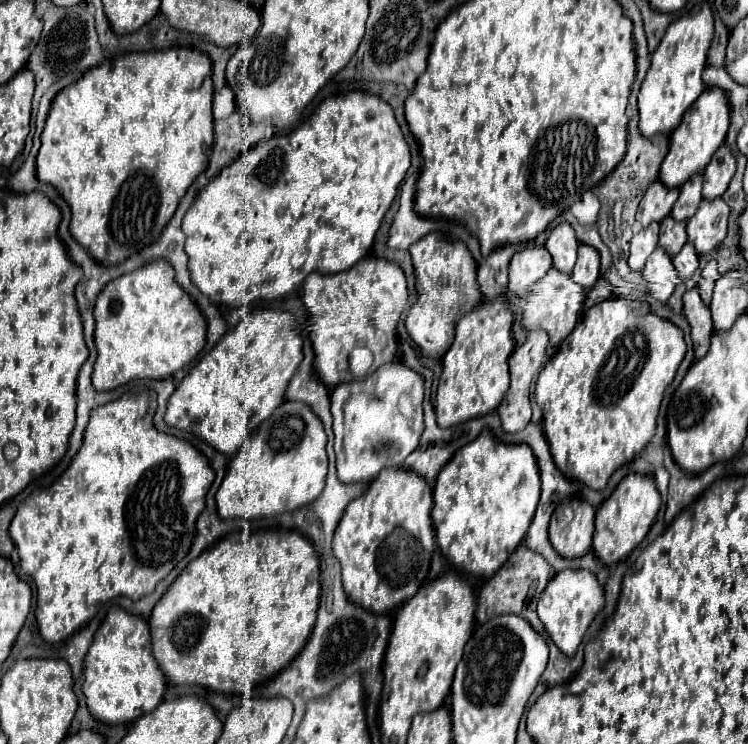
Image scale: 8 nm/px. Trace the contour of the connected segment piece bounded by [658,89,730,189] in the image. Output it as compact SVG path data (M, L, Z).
M704 89L704 93L694 101L694 105L684 113L682 123L676 127L670 139L670 151L660 167L660 181L674 189L686 183L692 175L702 173L712 155L724 143L730 121L730 107L726 105L726 95L720 89Z

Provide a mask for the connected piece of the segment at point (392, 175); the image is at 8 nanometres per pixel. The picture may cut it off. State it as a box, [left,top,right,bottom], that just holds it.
[182,91,410,307]

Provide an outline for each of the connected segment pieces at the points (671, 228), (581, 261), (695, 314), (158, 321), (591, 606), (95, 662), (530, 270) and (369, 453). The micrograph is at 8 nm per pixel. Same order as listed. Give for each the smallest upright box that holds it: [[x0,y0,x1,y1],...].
[[660,217,686,255],[572,245,600,287],[682,289,712,359],[92,259,206,391],[538,569,604,657],[82,607,164,725],[508,245,550,297],[332,361,424,483]]

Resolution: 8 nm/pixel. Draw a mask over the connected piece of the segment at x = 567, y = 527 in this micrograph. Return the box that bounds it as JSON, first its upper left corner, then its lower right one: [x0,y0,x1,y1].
[550,497,594,559]

